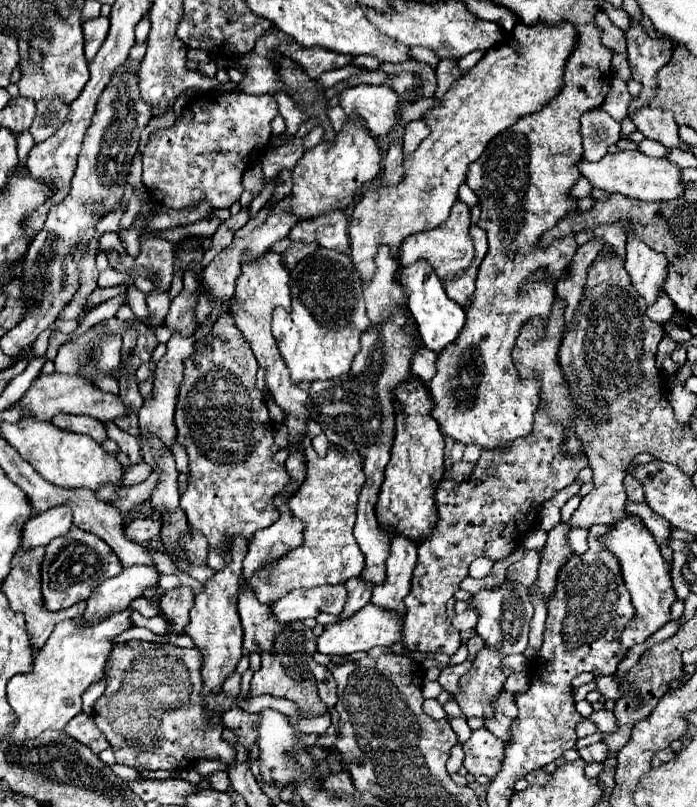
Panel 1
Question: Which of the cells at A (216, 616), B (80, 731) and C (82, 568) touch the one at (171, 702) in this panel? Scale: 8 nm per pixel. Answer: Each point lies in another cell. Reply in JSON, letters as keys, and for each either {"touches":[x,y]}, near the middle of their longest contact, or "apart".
{"A":{"touches":[201,672]},"B":{"touches":[100,730]},"C":"apart"}

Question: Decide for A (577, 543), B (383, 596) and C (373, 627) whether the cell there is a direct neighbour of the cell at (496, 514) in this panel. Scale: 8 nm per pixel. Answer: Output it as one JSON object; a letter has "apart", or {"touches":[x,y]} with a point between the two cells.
{"A":"apart","B":{"touches":[411,581]},"C":{"touches":[400,630]}}

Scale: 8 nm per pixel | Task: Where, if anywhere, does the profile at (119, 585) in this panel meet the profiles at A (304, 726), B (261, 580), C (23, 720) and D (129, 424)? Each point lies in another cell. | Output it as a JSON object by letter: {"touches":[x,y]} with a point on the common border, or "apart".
{"A":"apart","B":"apart","C":{"touches":[101,619]},"D":"apart"}

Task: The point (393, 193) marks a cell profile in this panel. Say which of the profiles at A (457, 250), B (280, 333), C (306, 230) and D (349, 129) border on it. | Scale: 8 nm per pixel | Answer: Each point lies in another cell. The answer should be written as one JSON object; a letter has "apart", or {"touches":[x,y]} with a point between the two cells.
{"A":{"touches":[426,229]},"B":{"touches":[355,268]},"C":{"touches":[348,233]},"D":{"touches":[359,195]}}

